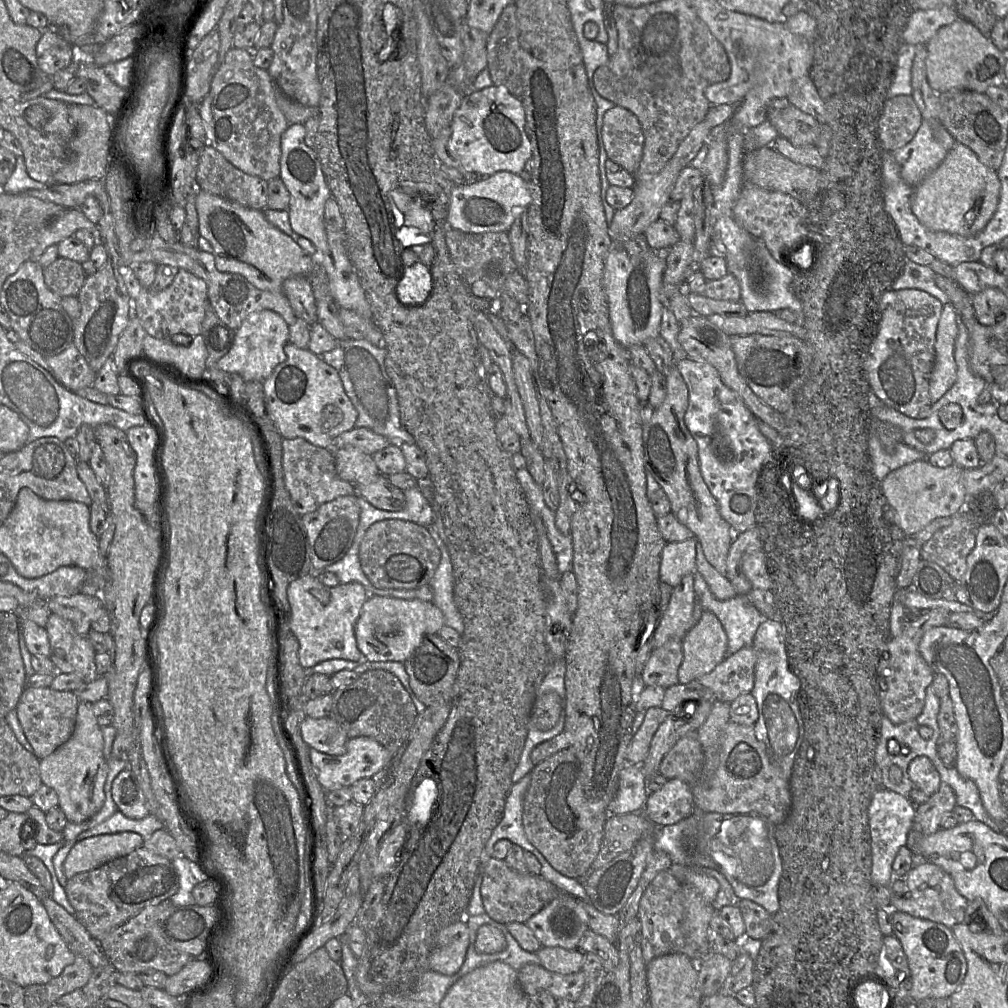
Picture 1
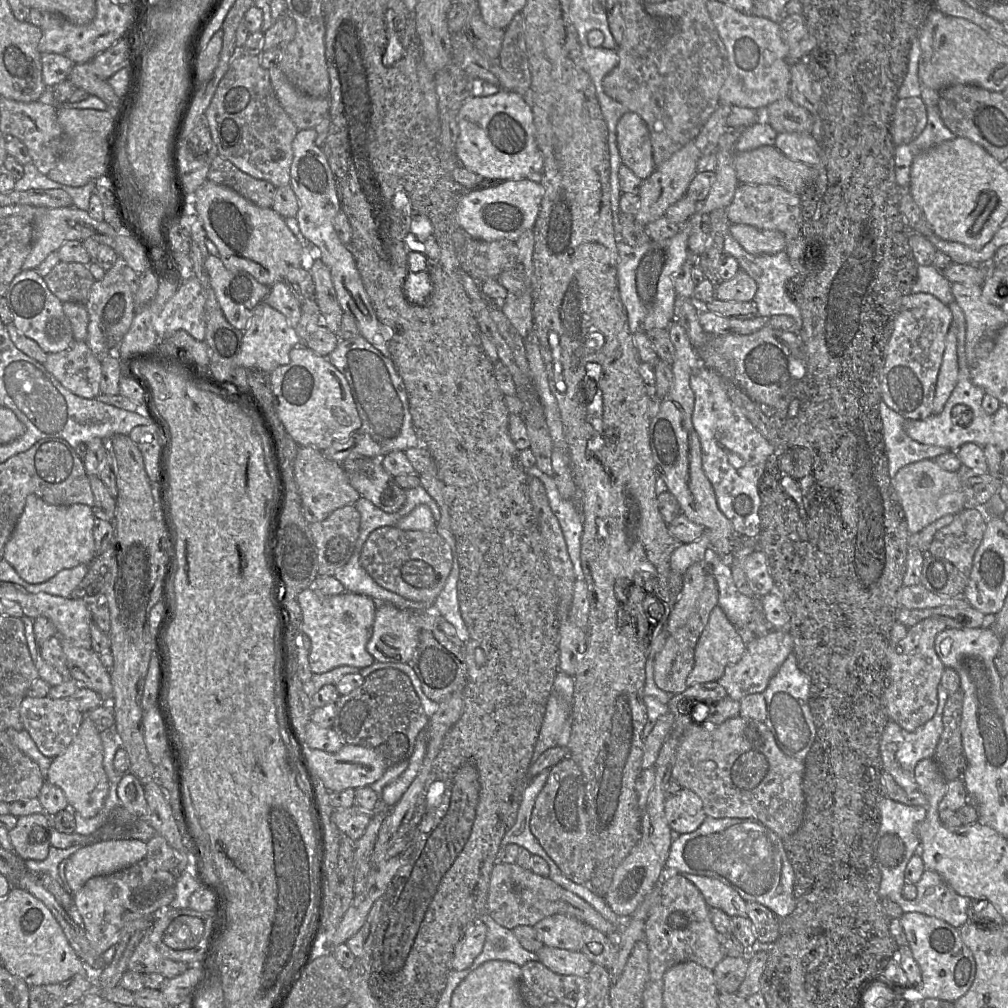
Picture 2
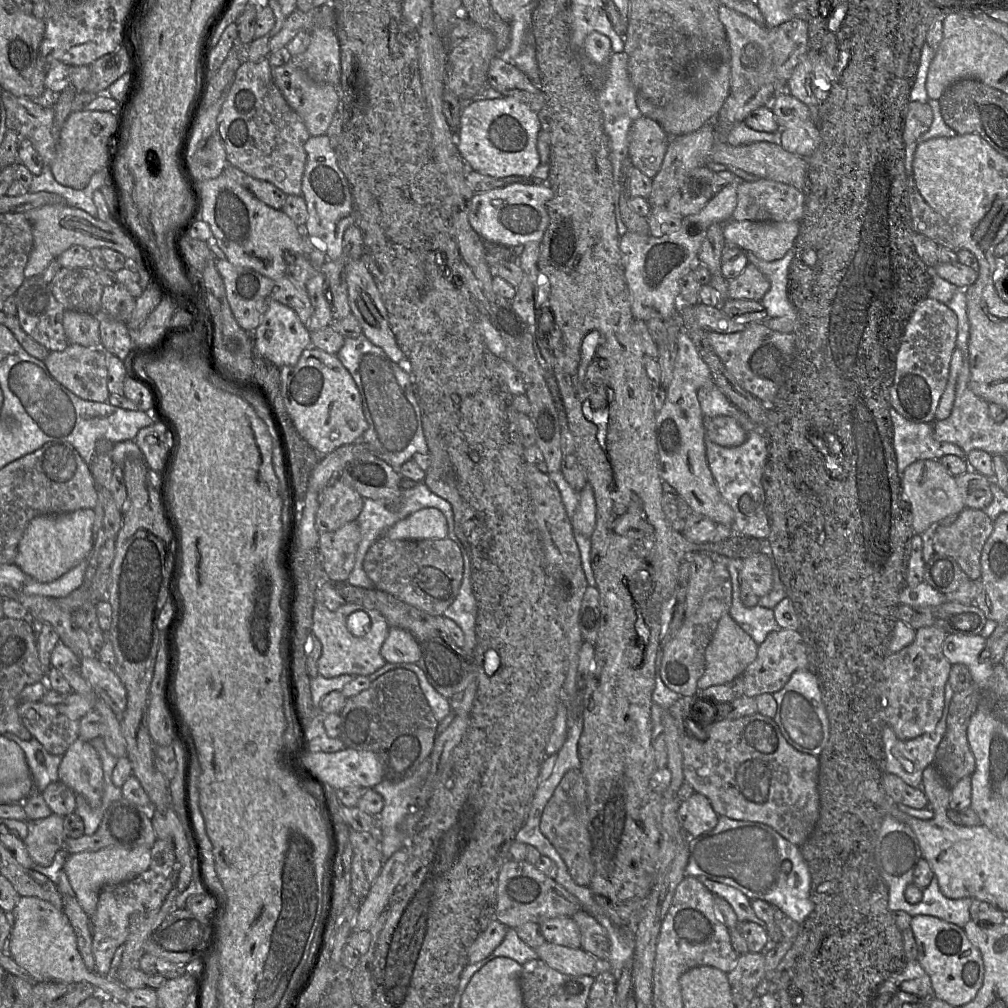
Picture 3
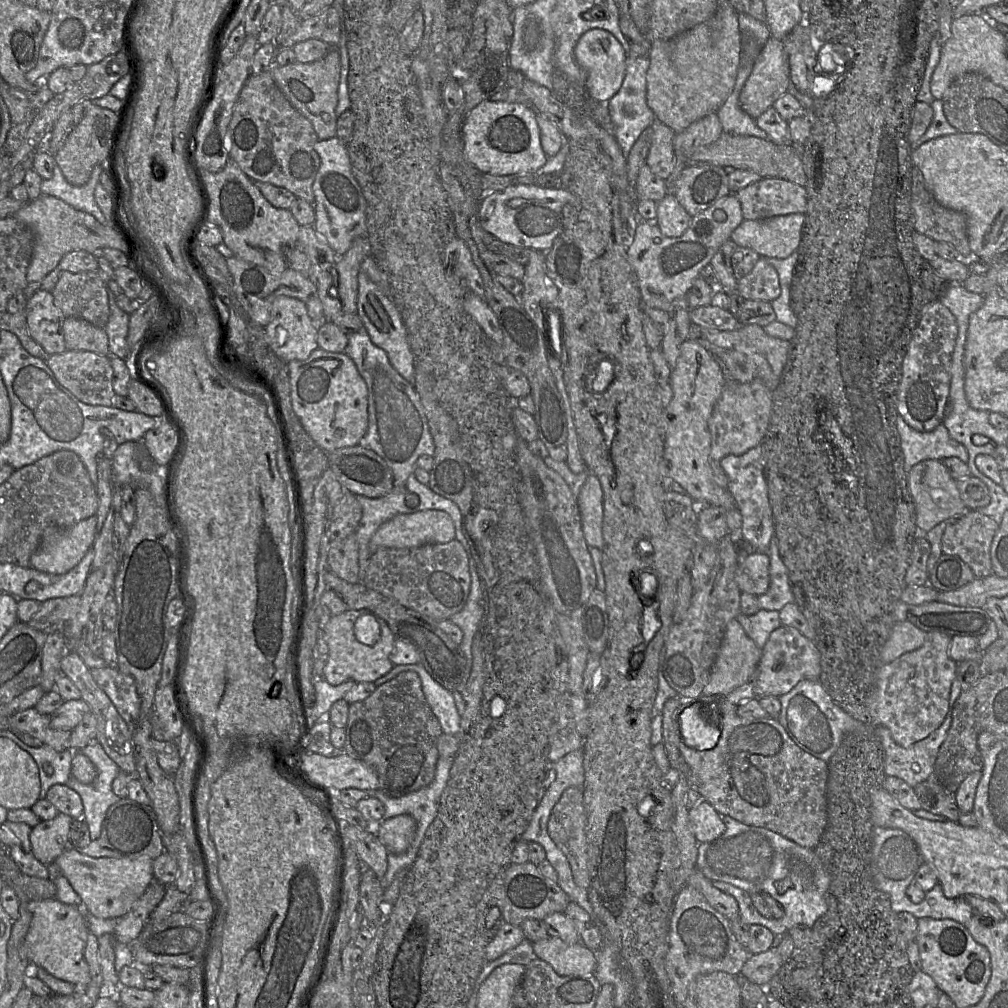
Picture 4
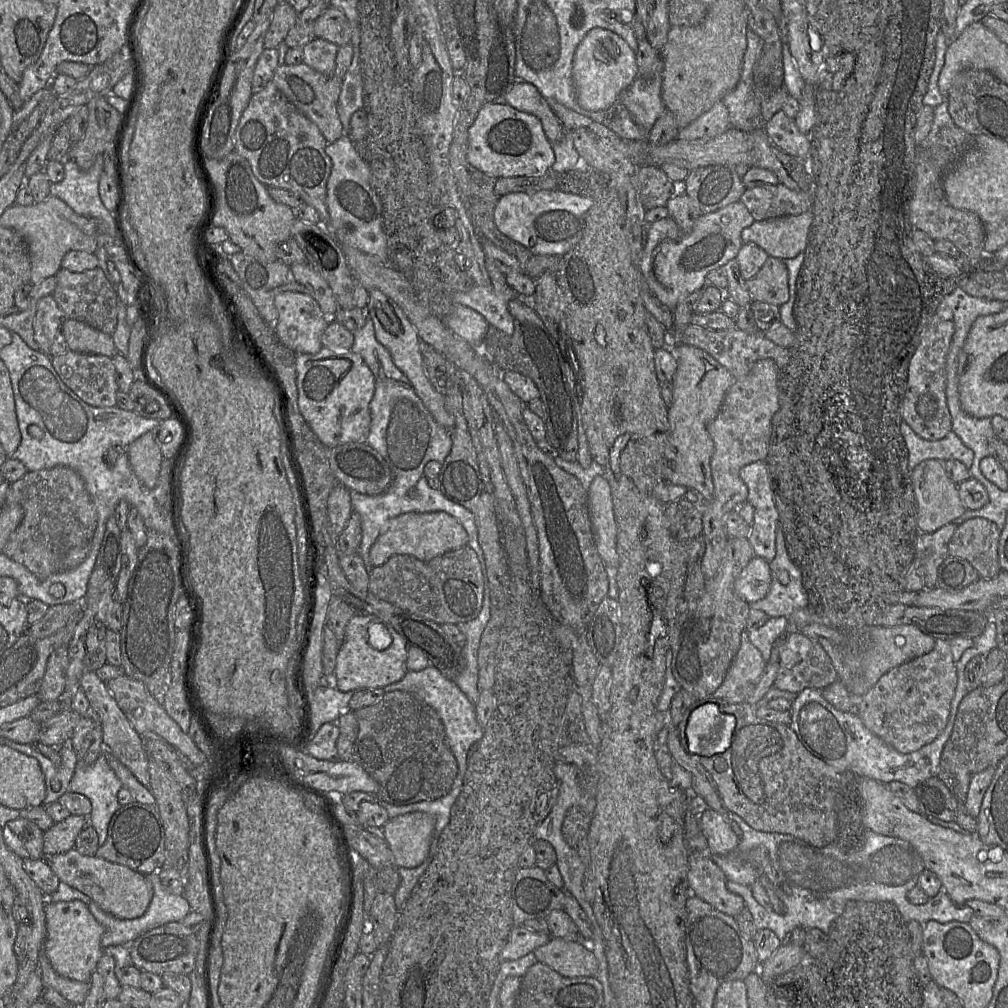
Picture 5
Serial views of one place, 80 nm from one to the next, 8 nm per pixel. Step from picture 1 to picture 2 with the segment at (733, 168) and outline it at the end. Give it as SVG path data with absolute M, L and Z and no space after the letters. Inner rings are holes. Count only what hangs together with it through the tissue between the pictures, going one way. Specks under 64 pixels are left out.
M729 233L725 234L723 253L733 256L739 263L740 270L744 270L757 283L757 291L753 302L757 306L758 314L764 317L786 314L795 320L796 331L800 331L801 311L795 301L787 293L787 281L794 275L794 268L785 251L776 254L753 255L747 252Z

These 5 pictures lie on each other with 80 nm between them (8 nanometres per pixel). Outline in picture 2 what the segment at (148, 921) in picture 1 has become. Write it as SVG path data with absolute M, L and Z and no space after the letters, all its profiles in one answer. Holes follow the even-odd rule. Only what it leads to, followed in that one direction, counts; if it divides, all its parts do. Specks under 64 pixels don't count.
M148 934L142 938L129 962L128 970L144 973L159 973L166 979L182 974L188 964L165 957L149 940Z

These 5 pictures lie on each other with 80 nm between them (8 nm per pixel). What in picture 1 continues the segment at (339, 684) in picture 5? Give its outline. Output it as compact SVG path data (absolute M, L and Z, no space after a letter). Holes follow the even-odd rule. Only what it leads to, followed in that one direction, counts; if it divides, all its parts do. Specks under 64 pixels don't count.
M313 575L292 581L287 588L290 605L289 628L299 642L298 658L305 669L330 659L344 659L364 663L367 659L357 647L355 624L370 595L358 582L340 583L335 587L323 585Z

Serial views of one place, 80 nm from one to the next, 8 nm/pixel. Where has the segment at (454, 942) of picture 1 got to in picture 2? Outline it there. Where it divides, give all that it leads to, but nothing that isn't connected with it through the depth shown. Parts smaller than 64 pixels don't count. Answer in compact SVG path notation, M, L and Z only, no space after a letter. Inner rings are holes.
M475 922L466 930L455 947L451 963L452 970L463 970L470 967L483 950L487 933L488 928L482 922Z

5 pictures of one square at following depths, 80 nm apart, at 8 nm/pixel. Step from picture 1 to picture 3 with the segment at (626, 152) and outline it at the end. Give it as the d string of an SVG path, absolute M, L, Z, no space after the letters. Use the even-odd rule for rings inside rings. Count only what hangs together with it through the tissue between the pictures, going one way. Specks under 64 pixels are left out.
M640 117L629 131L628 159L631 165L653 178L661 168L670 140L657 121Z

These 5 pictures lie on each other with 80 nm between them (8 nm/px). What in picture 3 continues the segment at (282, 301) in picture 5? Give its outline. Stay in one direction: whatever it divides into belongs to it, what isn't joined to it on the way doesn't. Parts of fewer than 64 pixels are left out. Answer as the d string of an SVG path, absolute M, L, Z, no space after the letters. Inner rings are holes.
M278 301L270 303L259 326L250 333L253 333L255 354L259 354L278 367L296 365L303 351L311 345L311 333L297 313Z

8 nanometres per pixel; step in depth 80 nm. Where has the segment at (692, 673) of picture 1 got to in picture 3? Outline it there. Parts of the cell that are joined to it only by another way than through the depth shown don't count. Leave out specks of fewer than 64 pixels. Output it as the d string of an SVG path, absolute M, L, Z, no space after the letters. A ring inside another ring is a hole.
M729 613L724 614L717 625L705 651L705 672L698 681L699 690L728 684L738 679L757 657L758 644L734 621Z

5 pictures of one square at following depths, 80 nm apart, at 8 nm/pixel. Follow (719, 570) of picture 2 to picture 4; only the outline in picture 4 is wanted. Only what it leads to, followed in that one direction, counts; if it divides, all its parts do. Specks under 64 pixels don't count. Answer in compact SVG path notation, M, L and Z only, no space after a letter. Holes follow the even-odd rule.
M760 609L752 615L740 613L736 620L743 626L746 634L762 649L770 634L782 626L779 611Z

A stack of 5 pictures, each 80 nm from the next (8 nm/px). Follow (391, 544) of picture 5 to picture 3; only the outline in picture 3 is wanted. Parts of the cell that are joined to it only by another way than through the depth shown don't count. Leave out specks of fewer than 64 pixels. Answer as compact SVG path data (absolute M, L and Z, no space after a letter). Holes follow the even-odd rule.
M423 508L396 522L384 536L392 540L445 539L446 517L437 508Z

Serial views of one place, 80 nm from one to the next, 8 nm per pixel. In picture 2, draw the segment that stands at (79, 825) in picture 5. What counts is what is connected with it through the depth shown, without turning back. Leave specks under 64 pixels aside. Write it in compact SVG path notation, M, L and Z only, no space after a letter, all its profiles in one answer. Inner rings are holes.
M46 813L18 817L16 826L9 830L13 852L23 860L45 860L51 847L51 828L52 818Z

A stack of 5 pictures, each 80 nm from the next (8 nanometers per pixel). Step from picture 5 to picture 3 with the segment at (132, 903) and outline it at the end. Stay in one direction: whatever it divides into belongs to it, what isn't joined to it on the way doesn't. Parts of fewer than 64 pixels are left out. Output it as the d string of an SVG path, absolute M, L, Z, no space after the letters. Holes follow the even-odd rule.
M139 846L133 849L106 847L98 851L83 851L71 854L63 870L83 911L91 916L97 907L100 891L108 885L130 880L150 869L150 848Z

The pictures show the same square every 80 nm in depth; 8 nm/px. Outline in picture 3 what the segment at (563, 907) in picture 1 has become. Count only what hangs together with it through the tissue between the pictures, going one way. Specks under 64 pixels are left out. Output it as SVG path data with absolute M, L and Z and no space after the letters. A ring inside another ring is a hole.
M558 916L539 923L546 942L579 948L581 946L580 930L572 917Z

